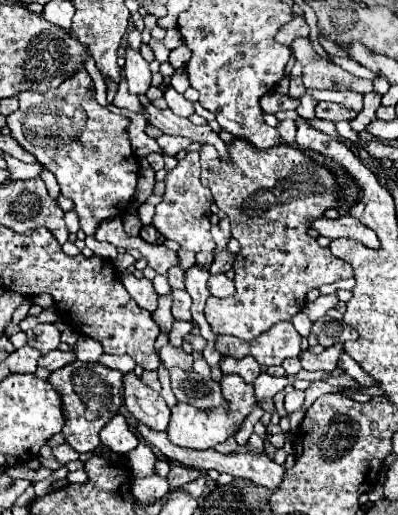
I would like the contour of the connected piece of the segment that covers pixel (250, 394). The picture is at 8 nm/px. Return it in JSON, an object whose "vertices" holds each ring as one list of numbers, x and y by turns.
{"vertices":[[223,375,219,381,221,391,226,400,229,400,227,407,213,407,213,409,197,409,187,403,177,403,171,409,171,421,167,427,167,435,171,443,179,447,189,447,189,449,209,449,215,447,217,443,223,443,231,435,235,435,241,429,243,419,253,411,257,405,253,385,247,385,241,377,237,375]]}

